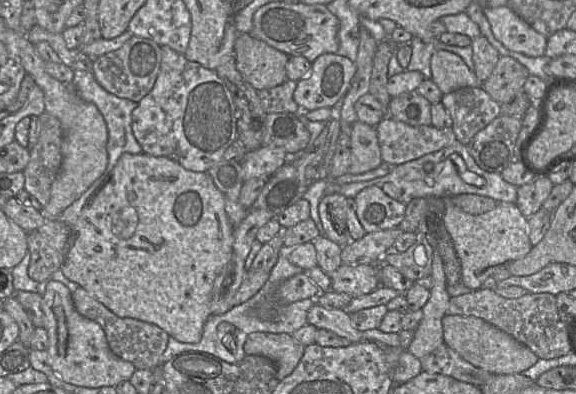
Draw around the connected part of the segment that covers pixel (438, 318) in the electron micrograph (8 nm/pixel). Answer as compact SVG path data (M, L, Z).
M433 251L431 276L433 286L430 289L430 297L422 308L422 319L408 348L418 359L444 343L442 319L447 314L450 296L447 293L443 262L438 251Z

